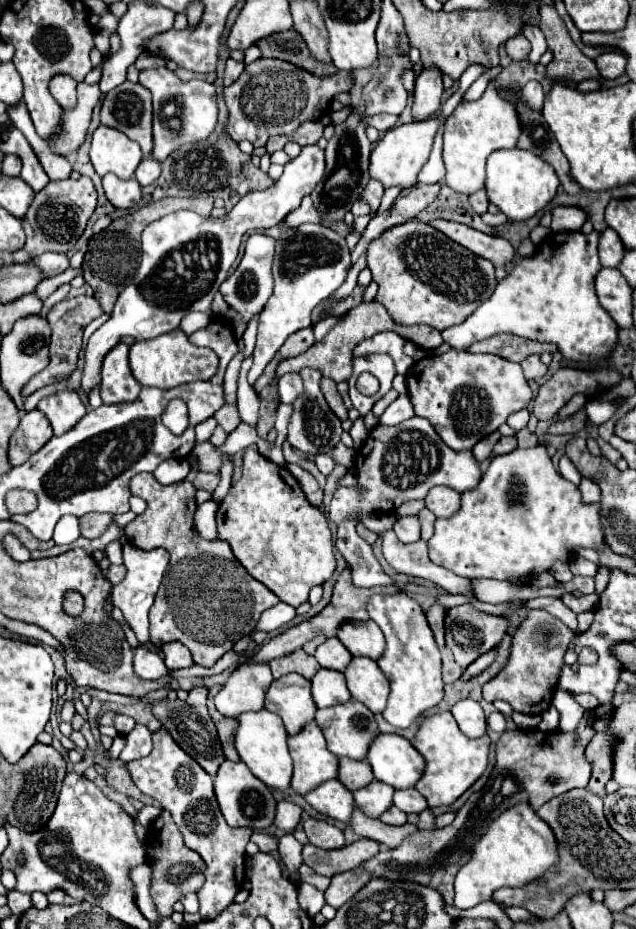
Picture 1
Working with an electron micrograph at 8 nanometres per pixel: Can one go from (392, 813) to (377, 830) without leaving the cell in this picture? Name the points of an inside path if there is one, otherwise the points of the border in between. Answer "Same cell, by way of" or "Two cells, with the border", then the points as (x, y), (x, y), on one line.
Two cells, with the border (379, 818), (379, 820), (382, 821), (382, 823), (387, 823), (388, 825), (393, 826), (402, 826), (407, 823)

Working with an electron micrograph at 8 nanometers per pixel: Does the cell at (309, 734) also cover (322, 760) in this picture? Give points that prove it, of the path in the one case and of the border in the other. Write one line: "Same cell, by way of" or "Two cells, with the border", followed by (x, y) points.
Same cell, by way of (317, 747)

